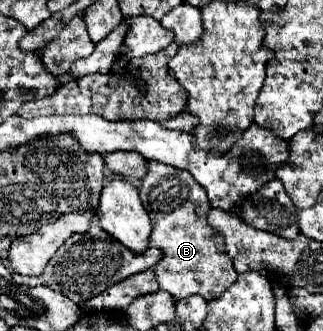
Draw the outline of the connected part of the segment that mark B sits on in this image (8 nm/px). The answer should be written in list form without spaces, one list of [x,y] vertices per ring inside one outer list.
[[[148,161],[148,171],[142,177],[140,199],[154,227],[150,245],[164,249],[164,261],[154,269],[160,289],[168,291],[174,299],[202,295],[210,301],[220,297],[236,281],[238,273],[224,251],[224,237],[208,225],[208,211],[212,205],[196,179],[188,171]]]

